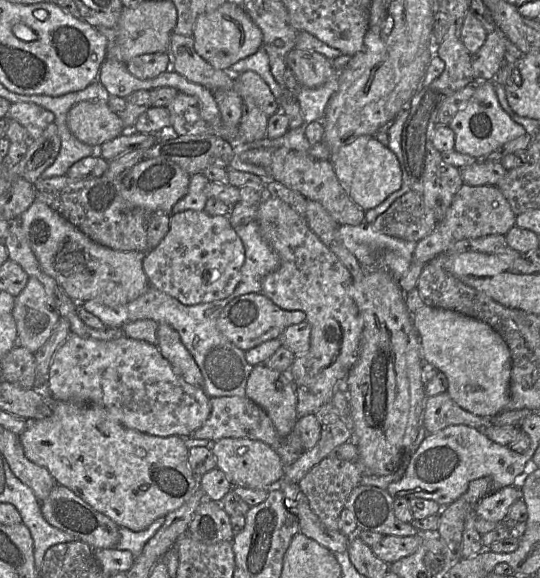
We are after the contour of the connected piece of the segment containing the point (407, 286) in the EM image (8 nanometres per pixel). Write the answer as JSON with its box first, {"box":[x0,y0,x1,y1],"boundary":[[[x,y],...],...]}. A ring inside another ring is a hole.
{"box":[397,184,516,294],"boundary":[[[463,184],[454,195],[445,217],[437,222],[436,227],[428,236],[417,243],[408,272],[397,279],[400,288],[405,294],[414,289],[424,267],[439,255],[444,254],[455,242],[488,235],[505,235],[516,226],[515,223],[516,215],[497,186]]]}

